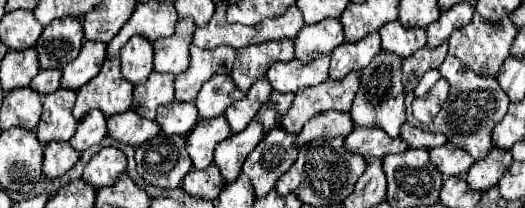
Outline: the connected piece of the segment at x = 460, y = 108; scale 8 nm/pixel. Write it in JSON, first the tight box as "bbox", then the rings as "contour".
{"bbox":[427,56,509,160],"contour":[[[447,56],[445,62],[439,67],[439,72],[442,78],[446,79],[451,88],[449,88],[449,98],[445,100],[441,112],[427,124],[427,130],[431,132],[441,132],[449,138],[449,142],[457,144],[459,148],[465,148],[471,156],[475,156],[475,160],[479,158],[485,158],[491,150],[491,130],[493,126],[505,116],[507,112],[507,106],[509,106],[509,98],[507,94],[501,90],[501,86],[497,84],[495,78],[483,78],[483,76],[477,76],[473,70],[469,70],[461,60],[453,58],[453,56]]]}

